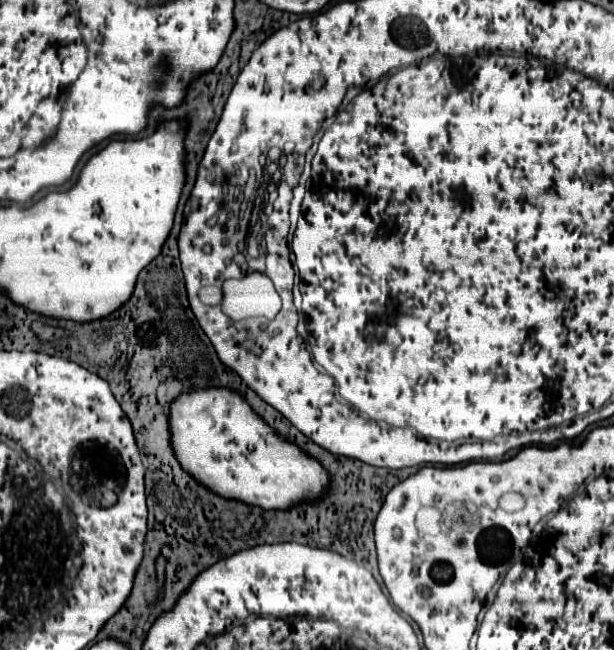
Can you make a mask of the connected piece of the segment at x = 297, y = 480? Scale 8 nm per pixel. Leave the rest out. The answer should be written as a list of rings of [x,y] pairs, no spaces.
[[[207,388],[181,394],[171,404],[171,444],[175,448],[175,456],[181,466],[191,472],[201,484],[211,488],[215,494],[223,498],[241,500],[245,504],[257,504],[265,510],[271,508],[289,508],[303,500],[319,500],[325,494],[329,474],[319,468],[317,460],[311,460],[307,454],[291,444],[275,436],[271,428],[249,408],[249,404],[235,392],[225,388]]]

